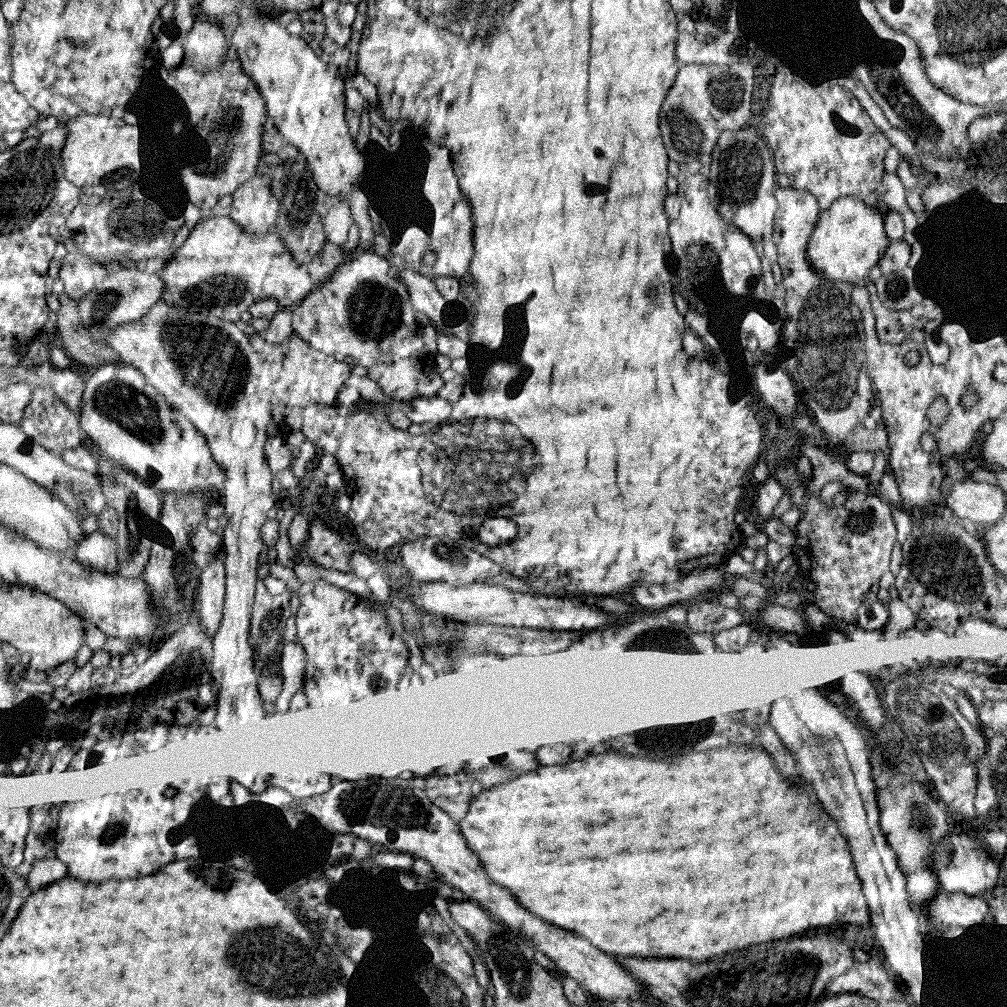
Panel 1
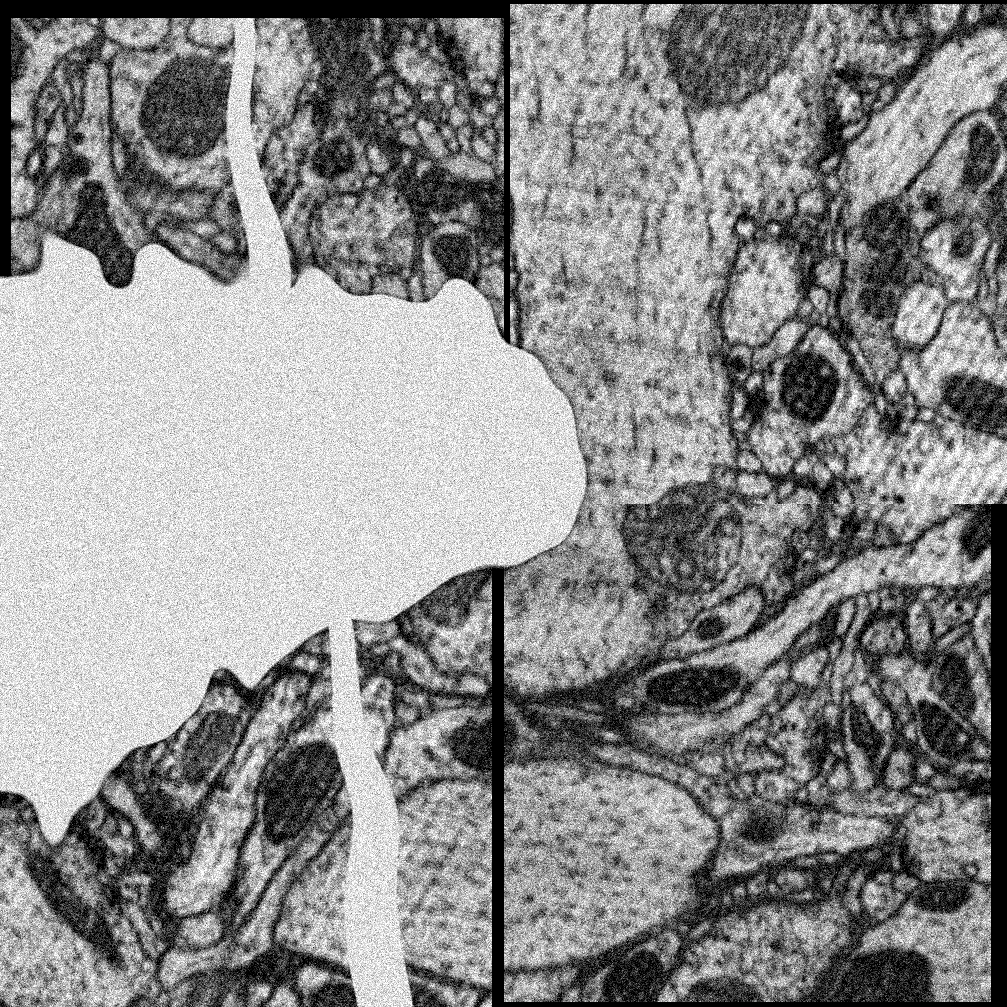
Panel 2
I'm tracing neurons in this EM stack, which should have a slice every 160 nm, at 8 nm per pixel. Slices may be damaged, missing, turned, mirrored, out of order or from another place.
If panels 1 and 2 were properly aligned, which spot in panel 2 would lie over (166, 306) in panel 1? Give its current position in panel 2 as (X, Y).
(996, 410)

